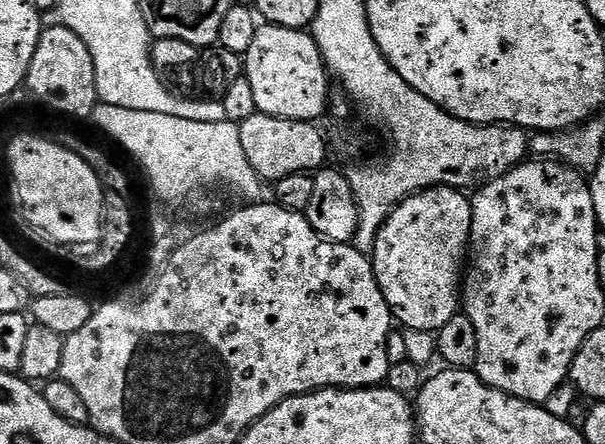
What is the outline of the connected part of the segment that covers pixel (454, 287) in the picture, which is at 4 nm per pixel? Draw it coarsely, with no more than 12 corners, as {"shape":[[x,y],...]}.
{"shape":[[451,186],[388,214],[373,274],[404,329],[459,310],[472,201]]}

